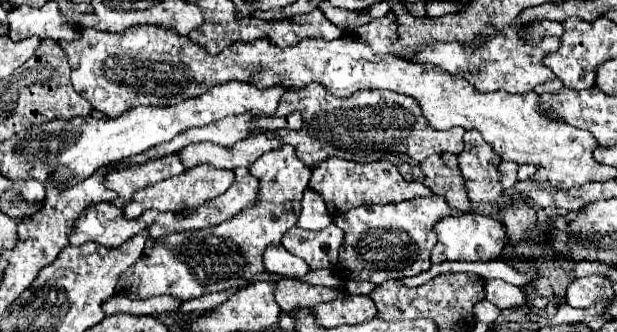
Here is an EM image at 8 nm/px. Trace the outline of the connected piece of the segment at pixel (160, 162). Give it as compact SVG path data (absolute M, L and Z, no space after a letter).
M175 154L155 158L145 164L127 164L127 166L121 164L117 168L113 168L111 172L107 172L105 186L109 190L117 192L117 198L111 200L111 204L115 204L117 208L123 208L129 202L129 198L133 196L133 190L167 180L175 174L181 174L183 170L185 168L181 166L181 162Z

